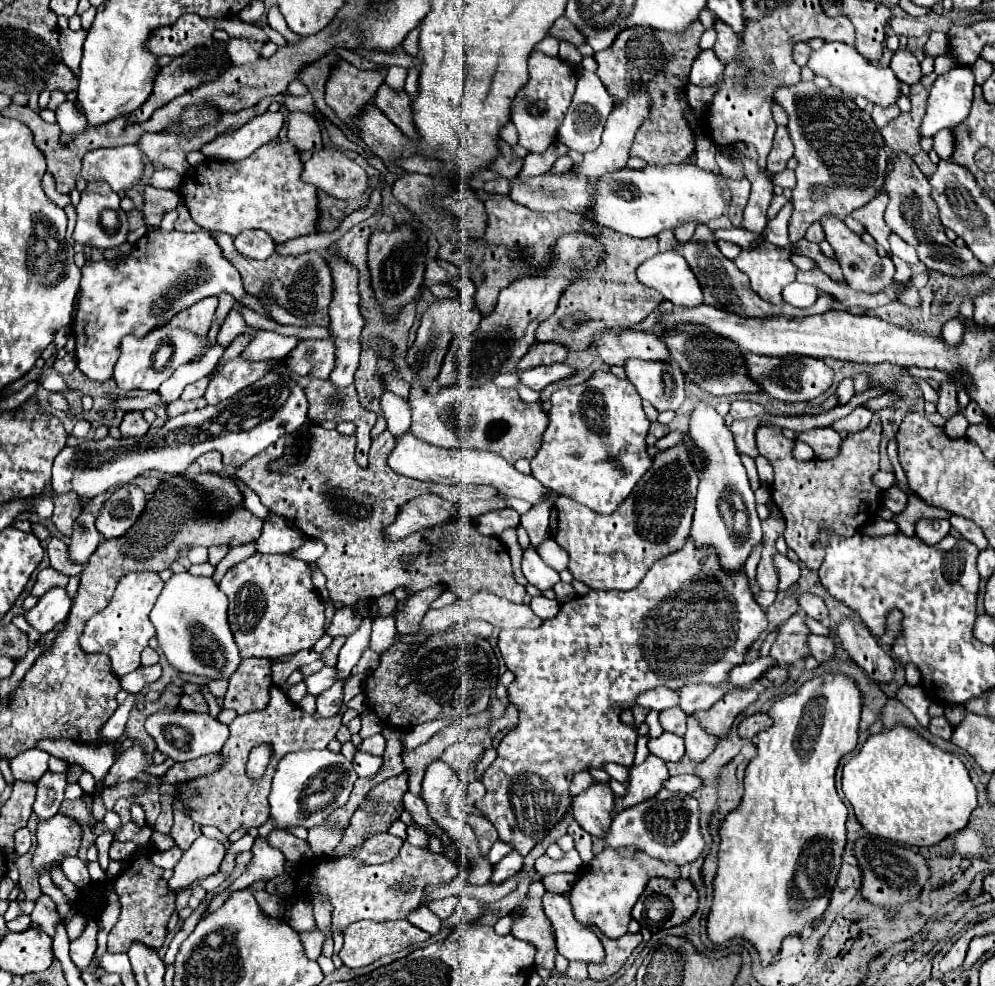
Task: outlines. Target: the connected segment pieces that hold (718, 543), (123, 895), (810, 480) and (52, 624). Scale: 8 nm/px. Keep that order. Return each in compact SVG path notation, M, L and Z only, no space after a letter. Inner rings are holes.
M698 400L690 418L690 430L688 430L692 442L696 444L696 448L700 450L704 464L700 470L700 484L698 484L698 496L696 496L696 512L694 512L694 522L692 522L692 538L696 542L696 546L714 546L720 558L722 568L726 570L736 570L740 566L744 566L746 558L750 556L752 548L762 540L762 526L760 526L760 518L756 514L754 508L754 492L748 484L746 478L746 470L740 462L740 454L734 446L734 438L730 428L726 426L724 418L714 410L714 404L708 400ZM730 488L734 492L738 492L744 500L746 506L746 514L748 514L748 530L744 532L744 538L738 538L724 522L722 516L718 512L718 504L722 498L722 492Z
M146 846L132 854L126 870L112 880L112 890L120 900L120 918L108 934L108 952L128 952L134 940L160 948L168 934L168 920L176 908L176 894L168 890L168 884L160 884L160 868L148 858Z
M874 412L874 418L870 422L868 428L848 434L840 446L840 452L836 458L832 460L820 460L820 458L812 458L810 462L802 462L796 460L792 450L794 450L794 440L786 438L778 428L774 428L772 424L762 424L756 430L756 444L758 444L758 452L770 460L770 464L774 466L774 482L770 488L772 494L772 502L780 508L784 520L786 520L786 544L790 550L794 550L798 554L798 558L810 568L810 570L818 570L824 558L824 552L814 546L814 538L818 534L818 528L828 526L832 530L836 530L836 534L840 536L854 536L858 532L860 526L864 526L878 510L880 510L880 498L882 498L882 490L872 482L872 476L878 472L878 462L880 462L880 454L878 454L878 444L880 444L880 434L882 434L882 426L880 426L880 416L878 412Z
M66 588L48 590L38 604L26 612L26 622L36 628L40 634L46 634L56 628L56 624L64 622L72 608L72 596L68 596Z

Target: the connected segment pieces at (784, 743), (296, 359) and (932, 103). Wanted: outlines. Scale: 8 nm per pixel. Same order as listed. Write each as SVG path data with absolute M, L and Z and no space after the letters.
M840 672L812 678L794 694L770 706L772 726L754 738L758 754L746 768L744 798L720 826L714 902L708 914L708 936L712 942L722 944L734 936L746 938L760 952L762 964L770 964L786 934L802 934L804 924L816 922L826 912L842 862L848 816L834 788L834 772L840 758L856 748L860 710L862 694L856 680Z
M302 340L290 356L286 356L288 368L298 374L298 376L312 376L312 378L322 378L328 380L330 372L336 366L336 346L332 340Z
M954 68L938 76L930 88L926 114L918 128L920 138L932 138L938 130L964 122L972 106L972 88L974 76L970 68Z

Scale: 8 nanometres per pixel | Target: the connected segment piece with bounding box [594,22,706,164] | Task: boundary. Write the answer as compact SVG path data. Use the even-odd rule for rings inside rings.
M694 22L682 36L636 26L620 32L608 50L594 54L594 60L598 62L596 74L616 104L622 104L624 98L628 98L628 92L634 90L646 92L652 100L650 116L640 124L630 156L642 158L648 164L670 164L690 158L696 152L696 136L684 112L690 110L686 96L688 74L694 58L702 52L698 42L704 30L702 22Z

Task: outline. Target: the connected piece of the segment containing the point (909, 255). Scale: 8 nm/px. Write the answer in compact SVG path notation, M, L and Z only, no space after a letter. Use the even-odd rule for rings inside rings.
M890 234L890 244L892 248L896 248L896 256L906 260L908 264L916 264L918 262L918 256L916 256L916 250L912 250L910 244L906 244L902 238L898 238L896 234Z

